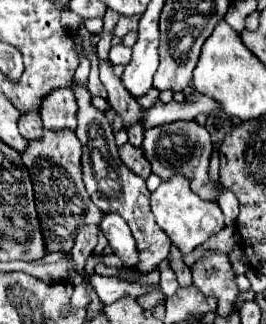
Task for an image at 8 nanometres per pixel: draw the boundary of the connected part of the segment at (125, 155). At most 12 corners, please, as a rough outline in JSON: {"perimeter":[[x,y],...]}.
{"perimeter":[[119,147],[121,161],[147,179],[151,167],[139,147]]}

